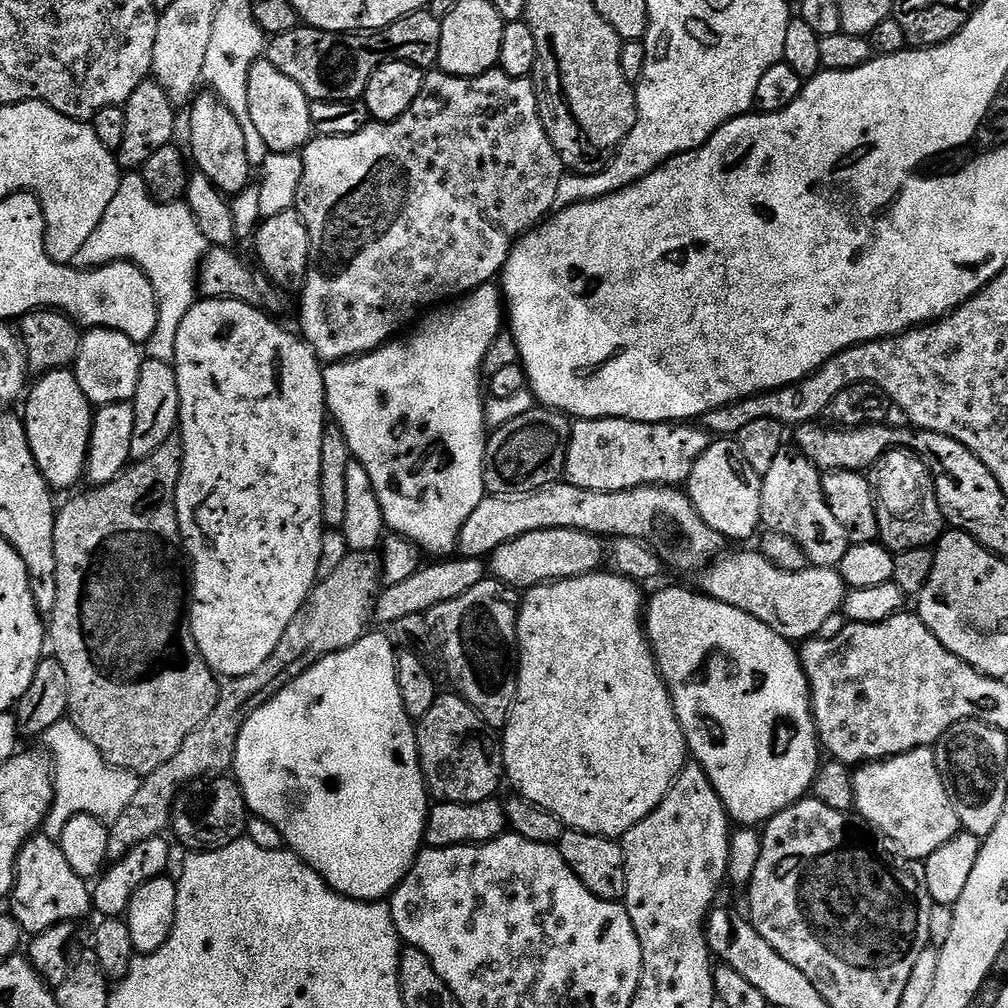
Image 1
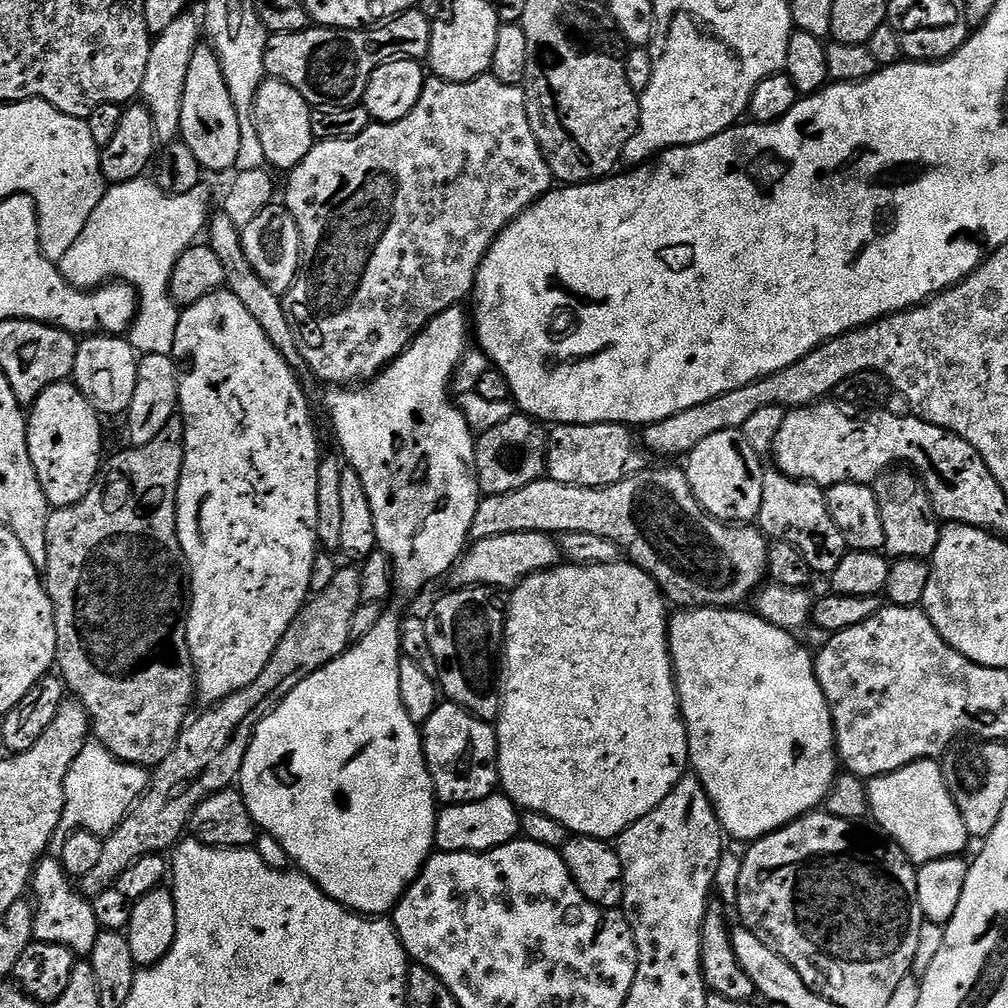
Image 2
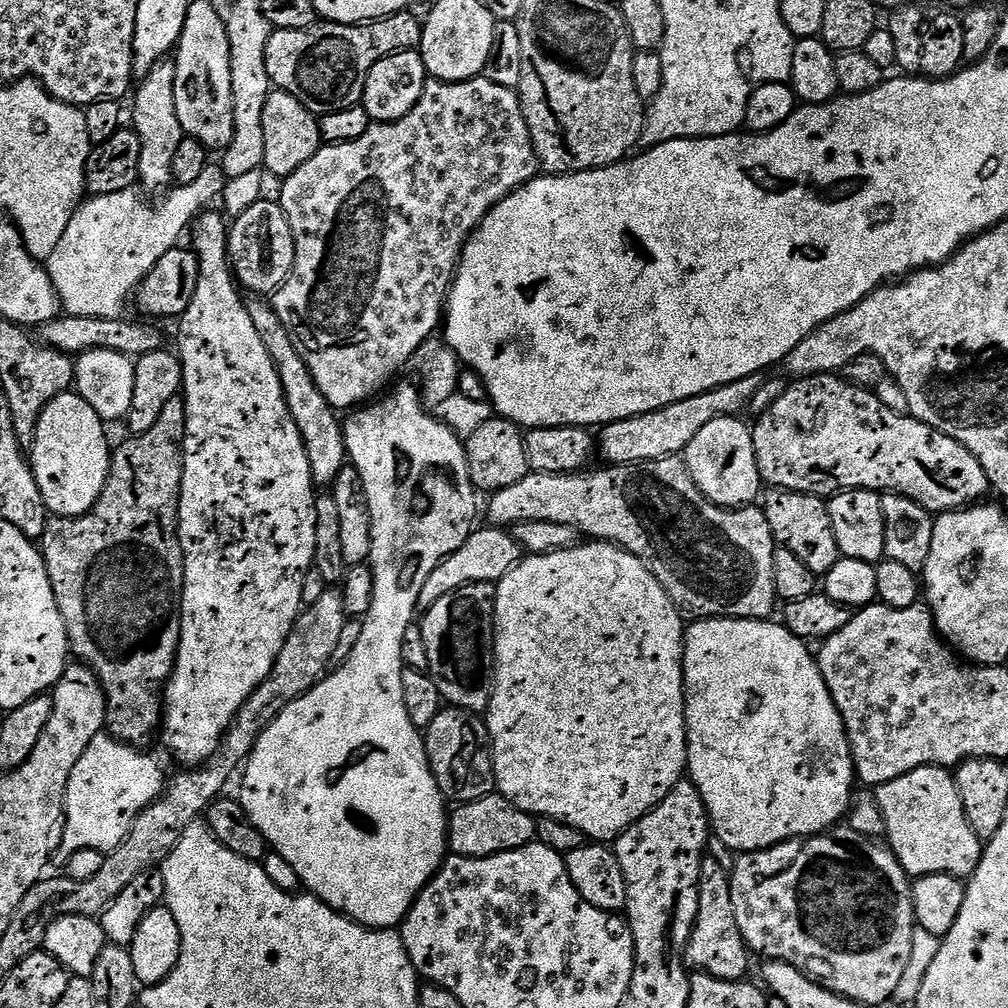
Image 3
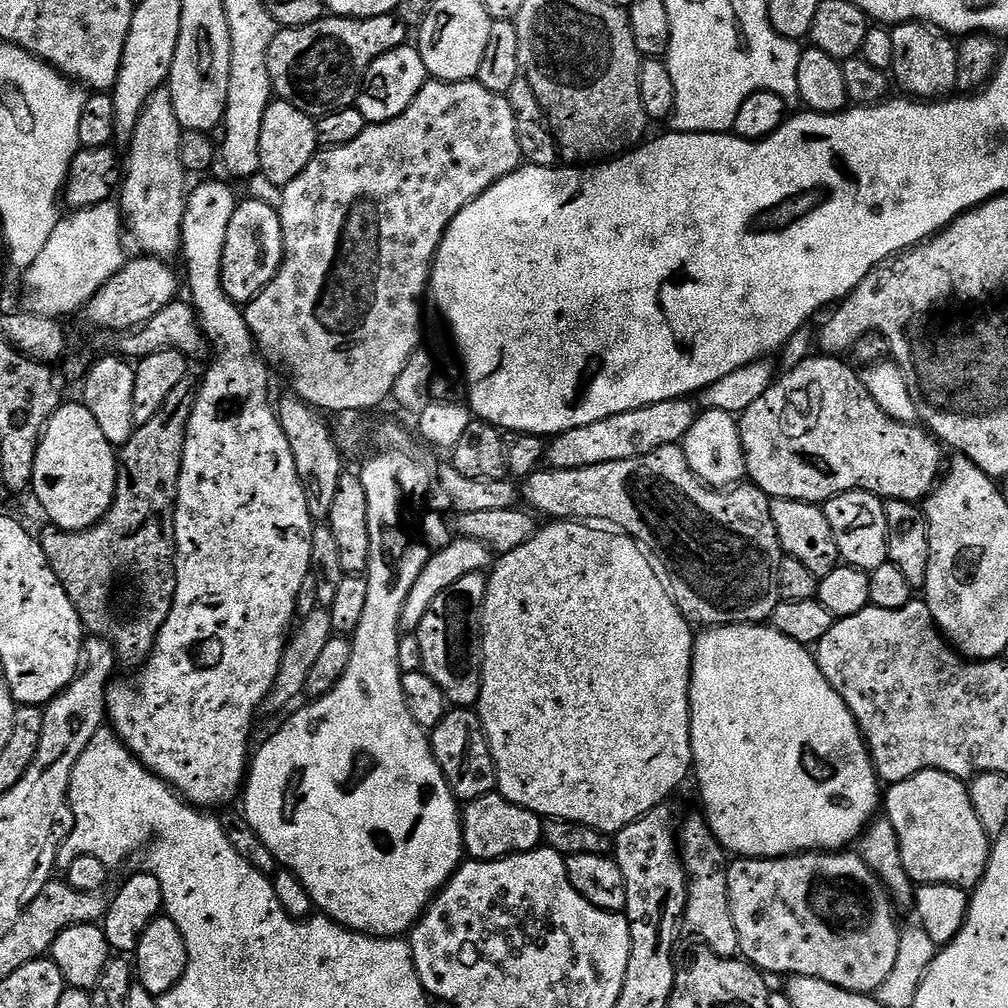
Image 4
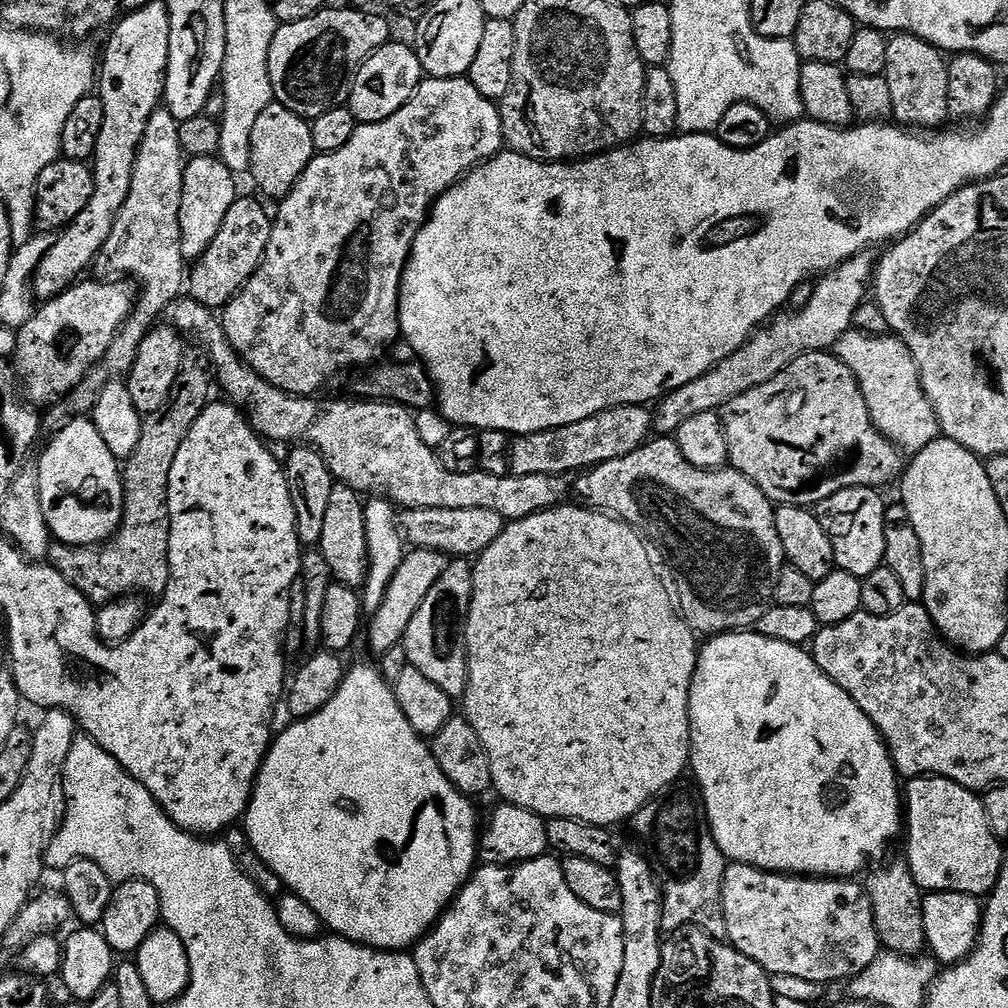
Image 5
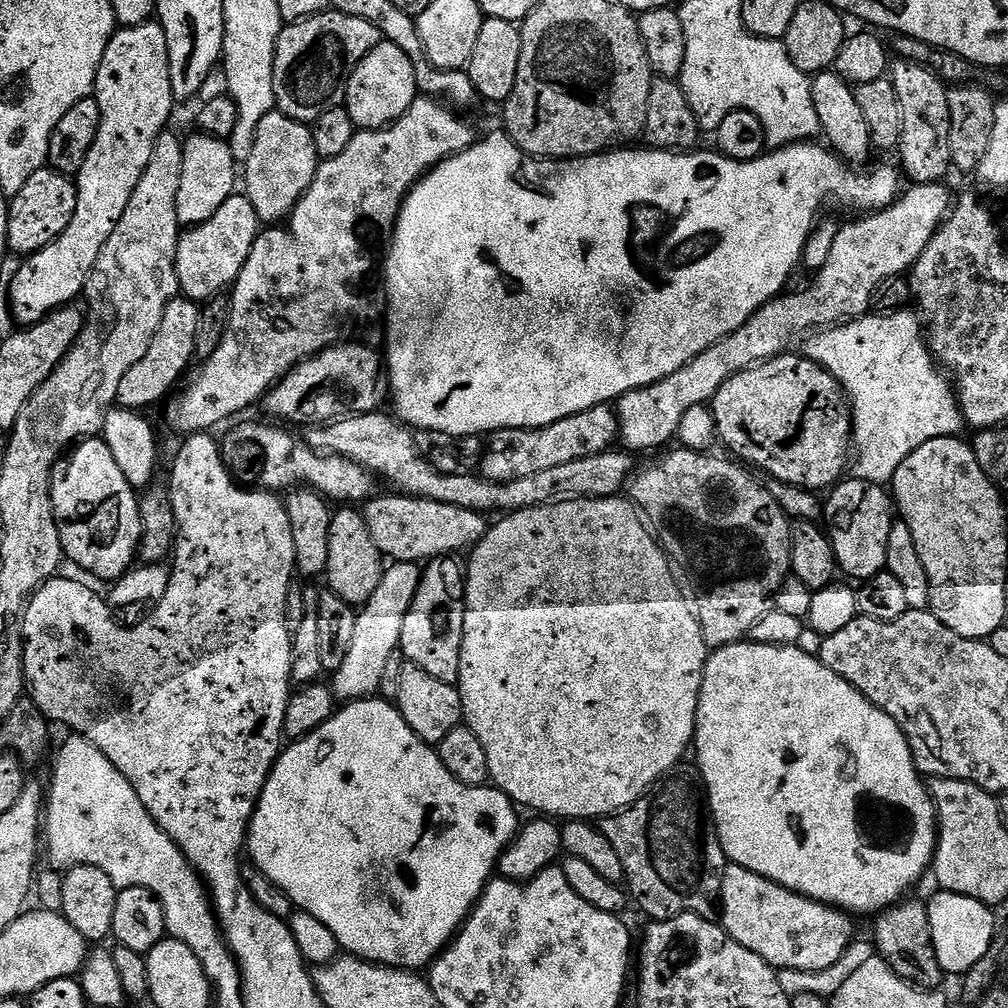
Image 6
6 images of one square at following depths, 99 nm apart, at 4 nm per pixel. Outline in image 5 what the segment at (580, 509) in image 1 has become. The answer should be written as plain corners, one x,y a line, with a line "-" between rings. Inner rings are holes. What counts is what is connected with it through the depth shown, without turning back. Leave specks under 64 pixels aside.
652,438
645,442
641,448
626,454
622,458
614,458
610,462
596,464
583,474
577,475
574,480
574,492
575,495
580,495
579,503
581,505
594,508
597,512
606,512
608,515
616,517
617,520
623,520
625,524
632,525
633,528
643,533
651,551
657,557
665,556
662,579
668,585
684,621
688,623
688,627
701,637
711,638
721,636
724,632
755,629
758,618
762,618
762,614
766,614
766,610
772,607
774,590
778,586
778,578
786,567
784,551
782,550
782,538
778,538
777,505
768,499
768,495
758,485
750,482
750,478
746,478
746,474
737,472
731,466
715,468
714,470
702,470
698,466
686,462
686,458
680,447
676,445
675,439

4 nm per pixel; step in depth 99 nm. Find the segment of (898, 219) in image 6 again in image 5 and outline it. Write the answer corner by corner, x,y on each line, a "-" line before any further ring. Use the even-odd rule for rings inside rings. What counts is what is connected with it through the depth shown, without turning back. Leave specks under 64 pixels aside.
868,254
851,256
844,264
821,275
815,288
805,299
808,301
805,302
801,312
792,312
789,316
780,314
769,320
767,324
757,328
749,340
730,358
726,358
718,366
714,366
706,374
702,374
702,378
694,378
694,382
686,382
686,386
674,390
669,396
659,401
657,408
660,409
655,409
654,412
655,431
660,434
674,434
682,426
682,422
694,418
694,414
716,412
723,409
724,405
734,398
738,398
738,394
746,394
746,390
754,390
756,386
762,386
762,382
770,382
770,378
782,374
782,370
786,370
786,366
790,366
790,362
802,358
802,354
806,354
808,351
826,352
835,349
837,342
853,327
855,312
869,295
870,285
874,280
874,260
870,257
871,255

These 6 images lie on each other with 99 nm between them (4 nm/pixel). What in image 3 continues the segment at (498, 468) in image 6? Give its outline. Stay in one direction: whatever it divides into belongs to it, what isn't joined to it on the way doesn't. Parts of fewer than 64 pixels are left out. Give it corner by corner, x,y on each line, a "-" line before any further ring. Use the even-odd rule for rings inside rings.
763,375
747,376
733,384
718,386
706,394
674,402
665,408
659,408
634,418
622,418
613,424
605,424
598,432
598,452
605,456
609,465
637,464
647,460
661,460
667,456
680,456
690,441
698,435
702,426
714,422
719,416
740,416
749,407
754,394
762,386

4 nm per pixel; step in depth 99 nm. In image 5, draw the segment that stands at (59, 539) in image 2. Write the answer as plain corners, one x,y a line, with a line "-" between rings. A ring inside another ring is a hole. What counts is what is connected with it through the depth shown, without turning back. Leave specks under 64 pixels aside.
188,346
184,349
182,366
178,370
178,378
174,378
174,390
170,390
170,398
162,402
158,410
147,413
142,420
142,434
134,454
130,454
122,468
124,477
124,520
120,529
110,540
91,548
75,548
72,544
53,543
46,557
47,563
57,568
72,585
84,594
93,605
103,606
112,600
121,600
123,596
143,594
148,598
163,596
170,582
170,506
168,505
168,487
170,486
170,470
174,466
174,458
178,458
178,450
182,442
186,442
186,434
190,434
190,426
198,422
202,410
207,408
213,388
214,369
212,359
199,346

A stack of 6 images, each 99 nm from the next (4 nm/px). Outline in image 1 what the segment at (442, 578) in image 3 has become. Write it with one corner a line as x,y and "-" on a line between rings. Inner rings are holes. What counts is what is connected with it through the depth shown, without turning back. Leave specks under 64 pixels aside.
555,528
554,530
534,530
530,534
522,534
494,550
490,557
490,572
501,585
519,590
536,588
540,584
551,584
553,580
569,580
575,576
585,576
597,571
605,563
606,544
601,537
591,532
583,532
577,528

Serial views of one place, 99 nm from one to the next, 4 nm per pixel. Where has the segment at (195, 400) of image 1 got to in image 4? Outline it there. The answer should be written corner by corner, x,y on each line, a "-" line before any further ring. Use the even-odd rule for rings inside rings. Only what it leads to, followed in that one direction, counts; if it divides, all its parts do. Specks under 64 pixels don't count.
204,184
197,192
189,191
184,205
184,221
180,231
180,246
184,256
186,276
186,292
189,292
190,303
200,319
200,329
205,339
216,346
220,357
204,372
204,384
199,385
196,394
196,405
190,414
190,422
186,430
186,446
182,458
182,470
178,478
176,491
176,589
174,602
170,606
170,614
156,635
156,644
149,652
140,672
133,684
113,683
108,690
107,723
117,738
128,747
136,759
144,763
160,780
165,780
168,787
175,790
187,803
201,810
216,810
219,804
228,804
241,795
246,783
250,767
250,748
248,739
252,736
252,723
256,720
256,711
261,711
264,699
276,681
280,663
284,657
286,637
294,624
298,590
302,590
302,582
310,574
310,542
314,521
310,510
306,510
306,494
302,494
302,482
298,478
298,466
294,454
290,451
290,442
280,425
280,417
274,407
274,396
268,393
268,368
263,355
252,339
252,332
246,326
241,305
236,304
222,290
222,250
226,250
226,229
230,227
230,218
234,218
234,210
238,203
235,196
224,184

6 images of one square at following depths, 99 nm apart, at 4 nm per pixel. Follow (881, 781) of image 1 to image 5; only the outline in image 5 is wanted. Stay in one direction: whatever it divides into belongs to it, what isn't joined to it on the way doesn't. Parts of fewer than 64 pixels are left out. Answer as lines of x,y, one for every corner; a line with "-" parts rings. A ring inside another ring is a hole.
918,776
907,781
902,800
906,805
906,836
908,832
906,859
921,890
961,892
984,898
996,889
1000,872
1006,866
1005,845
990,830
983,799
977,793
945,776

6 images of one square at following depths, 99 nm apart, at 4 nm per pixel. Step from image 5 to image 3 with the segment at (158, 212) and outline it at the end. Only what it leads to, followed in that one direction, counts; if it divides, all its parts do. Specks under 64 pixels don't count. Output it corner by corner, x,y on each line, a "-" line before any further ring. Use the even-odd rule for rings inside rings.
175,59
159,60
154,70
150,70
150,74
146,74
139,81
140,89
138,89
138,84
135,89
136,97
134,97
135,92
131,97
133,100
132,112
130,108
130,120
132,116
130,124
138,134
142,150
142,154
138,157
138,170
140,171
138,184
145,193
160,191
163,193
173,183
174,150
178,150
178,142
182,142
185,138
182,122
178,122
178,110
174,110
175,73

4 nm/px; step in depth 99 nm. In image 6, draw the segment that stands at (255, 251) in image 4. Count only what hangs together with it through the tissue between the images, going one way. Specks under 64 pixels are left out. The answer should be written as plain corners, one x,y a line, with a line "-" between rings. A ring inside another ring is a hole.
234,194
218,206
214,218
181,231
178,250
176,251
176,273
180,291
193,302
207,302
227,293
236,283
254,242
260,237
262,225
254,202
243,194

